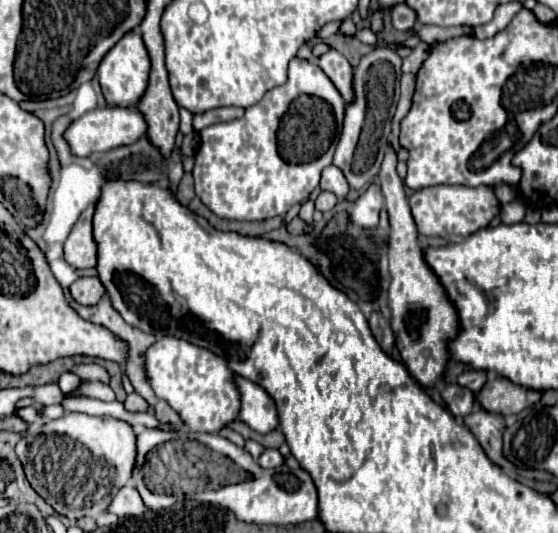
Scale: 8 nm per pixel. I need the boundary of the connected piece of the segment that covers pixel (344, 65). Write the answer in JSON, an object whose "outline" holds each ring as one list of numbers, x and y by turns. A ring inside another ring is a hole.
{"outline":[[329,50,317,62,319,62,321,70,329,76,329,80,335,84,335,88,341,92,343,100,351,104,355,100,353,66,345,60,345,56,341,56,337,50]]}

